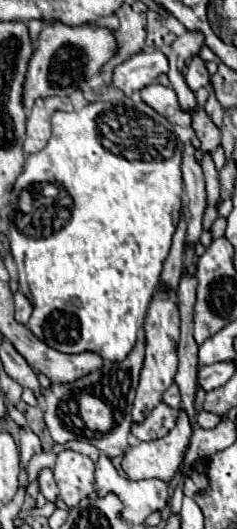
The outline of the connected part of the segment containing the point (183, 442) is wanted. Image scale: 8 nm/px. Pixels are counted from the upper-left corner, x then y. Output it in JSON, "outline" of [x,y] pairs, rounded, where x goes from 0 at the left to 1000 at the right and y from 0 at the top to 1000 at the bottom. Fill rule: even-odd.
{"outline":[[[764,775],[747,805],[713,817],[713,824],[553,843],[527,854],[511,885],[561,907],[671,904],[713,915],[772,881],[797,828],[806,828],[806,802],[781,775]]]}

